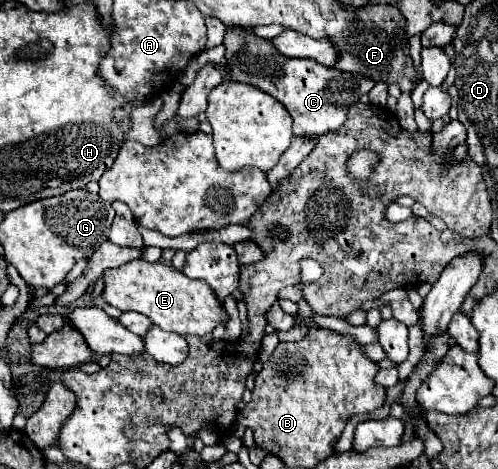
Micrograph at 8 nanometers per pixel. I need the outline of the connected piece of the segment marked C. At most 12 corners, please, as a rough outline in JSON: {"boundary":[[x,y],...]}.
{"boundary":[[226,27],[230,79],[278,99],[296,137],[340,129],[358,73],[282,57],[272,39]]}

